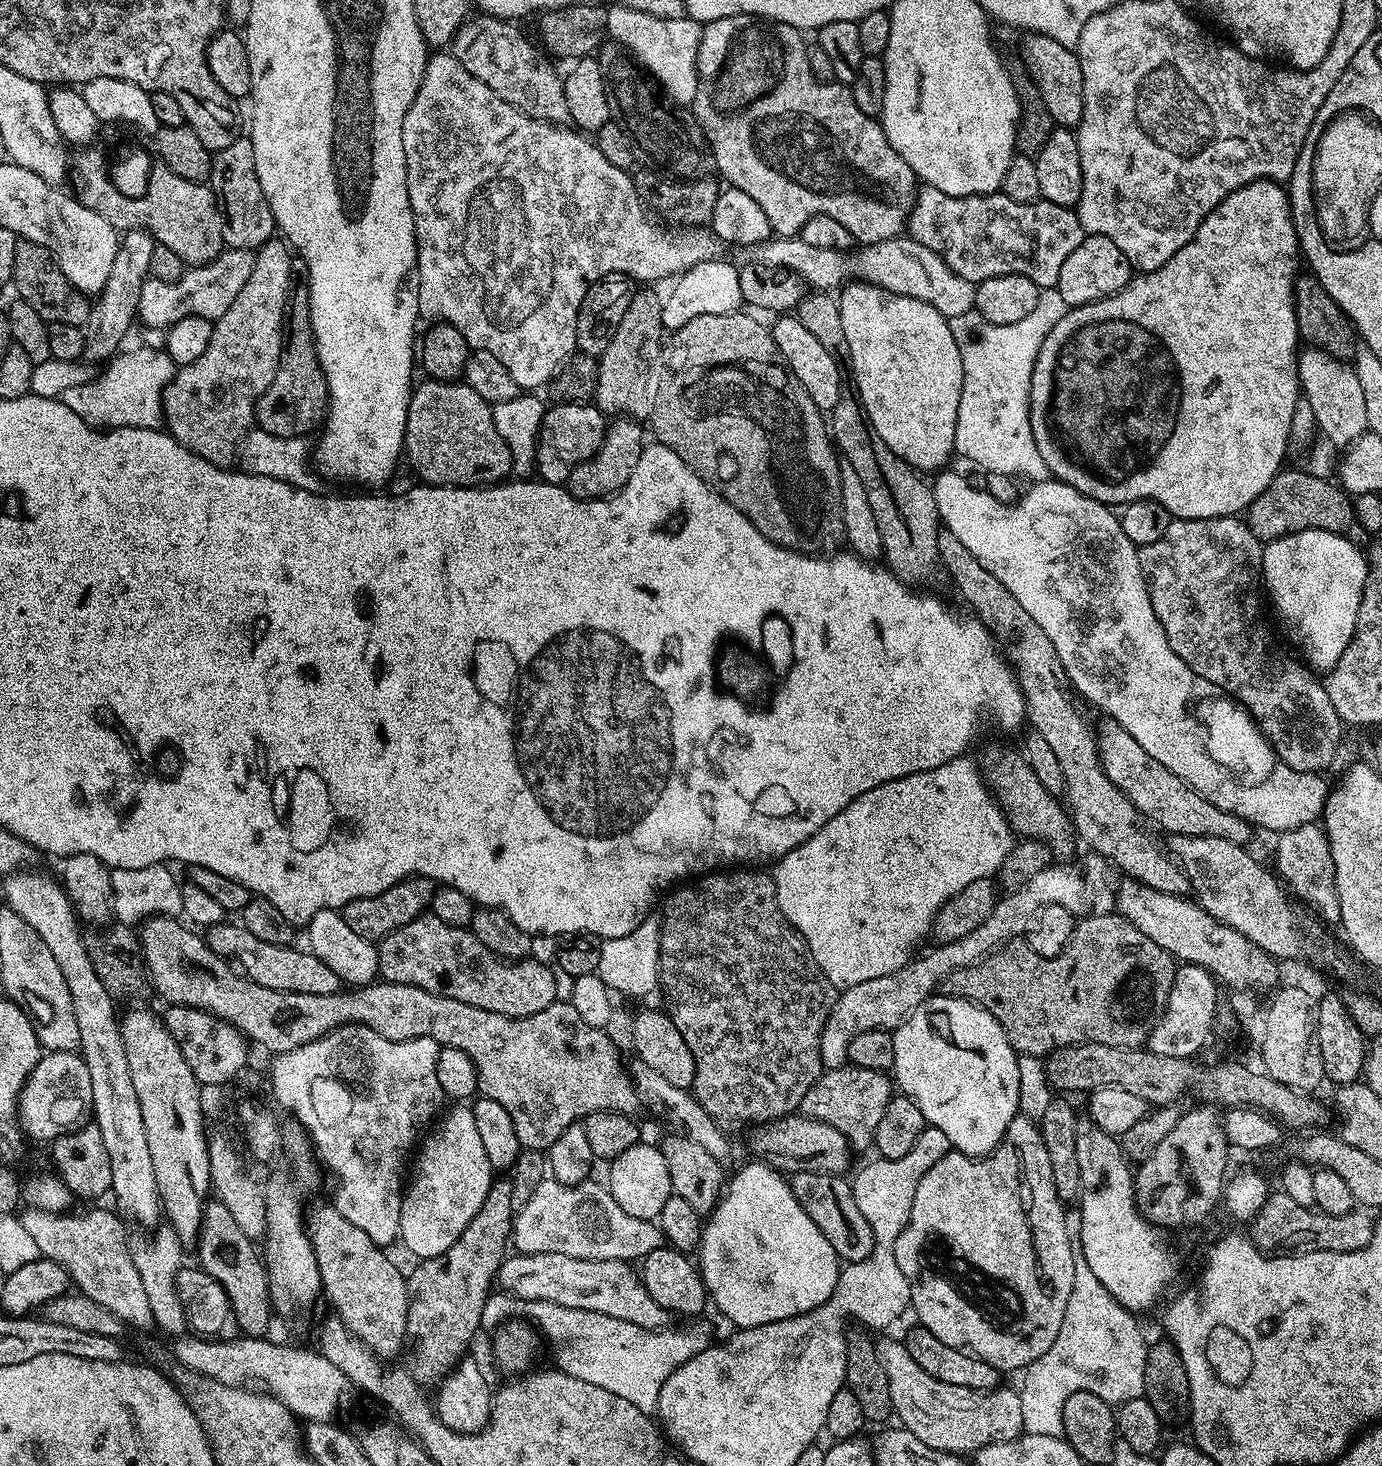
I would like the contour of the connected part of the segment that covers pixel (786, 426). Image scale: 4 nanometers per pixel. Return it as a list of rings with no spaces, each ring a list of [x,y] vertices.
[[[744,310],[702,314],[702,318],[686,322],[686,326],[675,329],[667,337],[660,350],[658,395],[650,417],[650,432],[660,439],[657,441],[663,447],[674,450],[726,504],[750,518],[755,528],[779,548],[824,554],[844,540],[841,461],[825,413],[788,369],[769,325],[747,316]]]

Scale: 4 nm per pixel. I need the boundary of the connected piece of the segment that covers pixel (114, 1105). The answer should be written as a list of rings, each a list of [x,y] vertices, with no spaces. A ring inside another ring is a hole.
[[[17,870],[3,881],[3,903],[14,909],[18,918],[30,922],[30,926],[38,930],[38,938],[50,946],[54,962],[58,962],[58,970],[62,970],[62,978],[66,978],[70,1002],[74,1006],[74,1022],[78,1022],[78,1051],[86,1062],[86,1070],[90,1070],[90,1112],[96,1115],[93,1116],[94,1123],[102,1134],[106,1154],[110,1154],[111,1195],[116,1196],[115,1207],[129,1221],[155,1225],[155,1220],[159,1221],[162,1216],[158,1182],[154,1182],[154,1166],[150,1159],[150,1145],[146,1143],[142,1106],[138,1106],[138,1094],[134,1094],[134,1082],[130,1082],[130,1062],[126,1062],[126,1046],[122,1042],[116,1012],[117,1001],[108,993],[106,986],[102,986],[102,978],[94,974],[90,954],[84,945],[85,933],[80,932],[77,913],[64,893],[63,883],[32,871],[36,870]]]

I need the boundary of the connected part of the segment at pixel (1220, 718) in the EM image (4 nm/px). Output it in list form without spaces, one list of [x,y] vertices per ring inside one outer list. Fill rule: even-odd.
[[[1226,696],[1208,697],[1195,705],[1194,714],[1199,718],[1197,721],[1201,724],[1208,753],[1219,765],[1239,774],[1245,783],[1260,784],[1277,767],[1278,760],[1271,744],[1237,701]]]

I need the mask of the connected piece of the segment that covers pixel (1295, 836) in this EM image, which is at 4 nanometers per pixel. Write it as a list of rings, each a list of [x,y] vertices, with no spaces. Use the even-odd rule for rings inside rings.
[[[1319,823],[1303,824],[1289,832],[1279,833],[1277,840],[1280,841],[1276,844],[1275,871],[1279,879],[1290,889],[1291,895],[1297,901],[1305,900],[1322,919],[1339,921],[1340,907],[1334,862],[1328,845],[1328,835],[1324,833],[1323,827]]]

